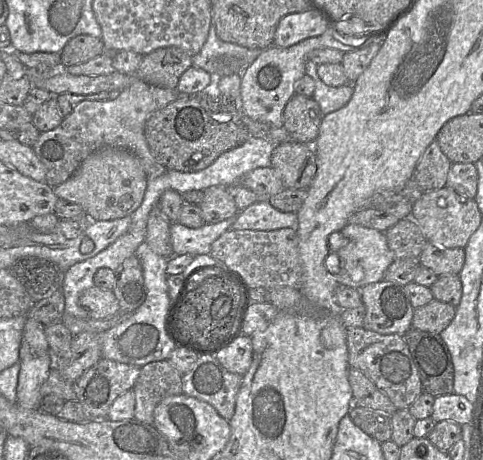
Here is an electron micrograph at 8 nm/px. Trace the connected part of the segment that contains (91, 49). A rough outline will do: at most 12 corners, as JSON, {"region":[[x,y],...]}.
{"region":[[78,35],[60,52],[61,70],[106,52],[101,38]]}

